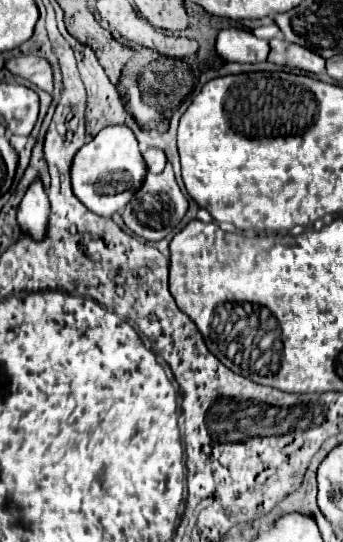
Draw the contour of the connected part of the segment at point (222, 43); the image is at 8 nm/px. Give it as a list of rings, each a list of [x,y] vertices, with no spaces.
[[[228,28],[218,34],[216,50],[226,62],[266,62],[270,46],[266,40],[256,38],[250,30]]]

